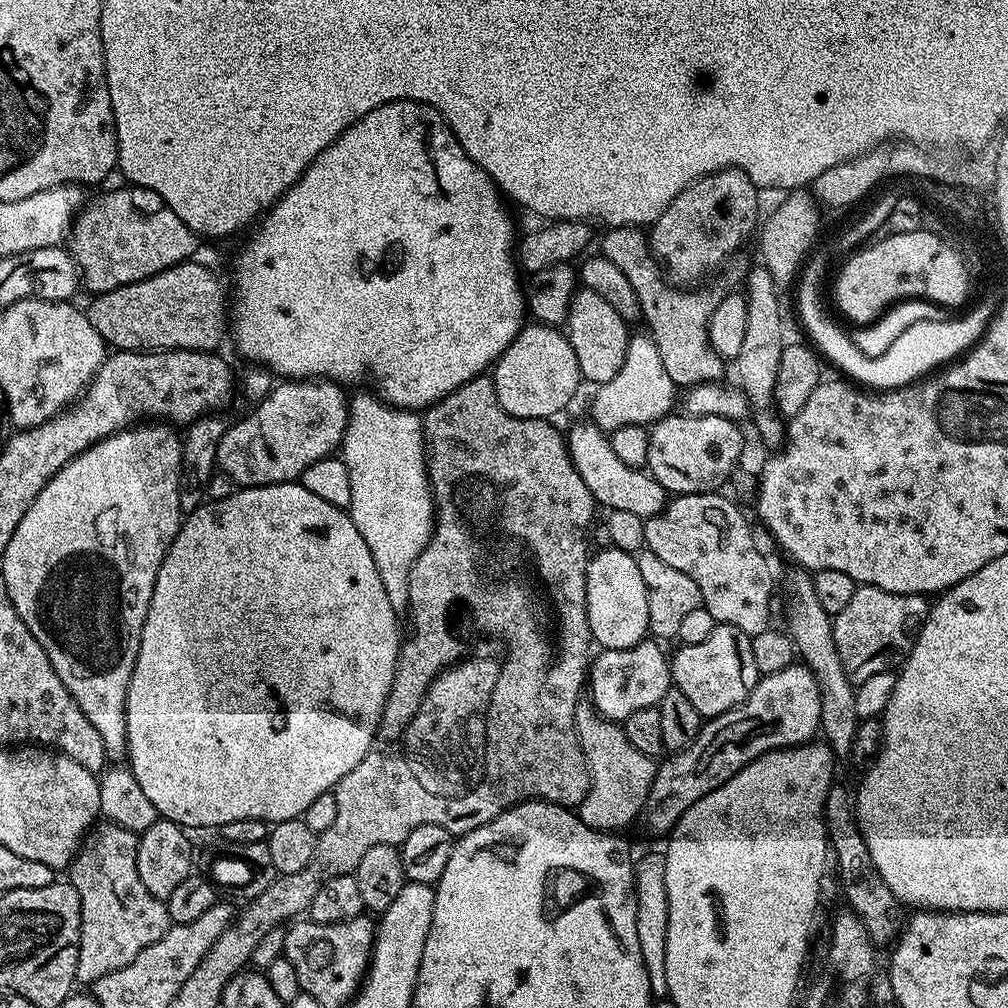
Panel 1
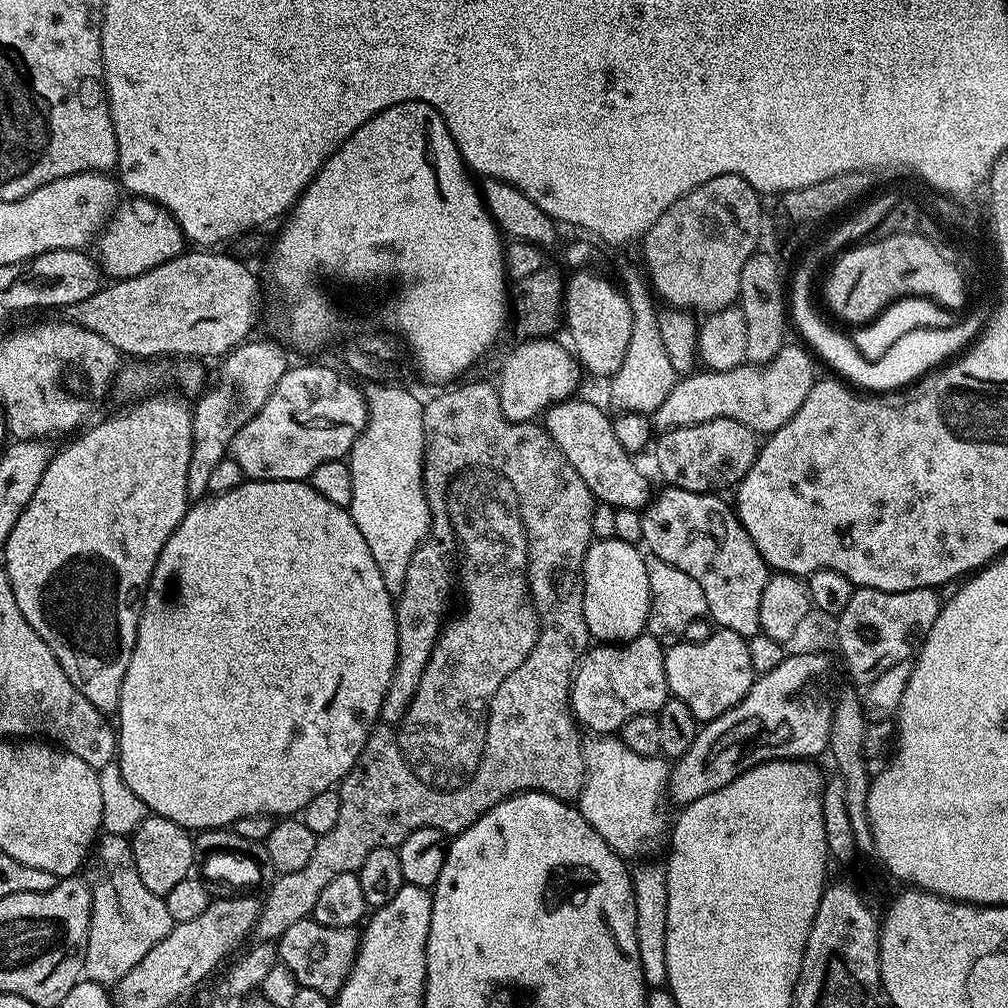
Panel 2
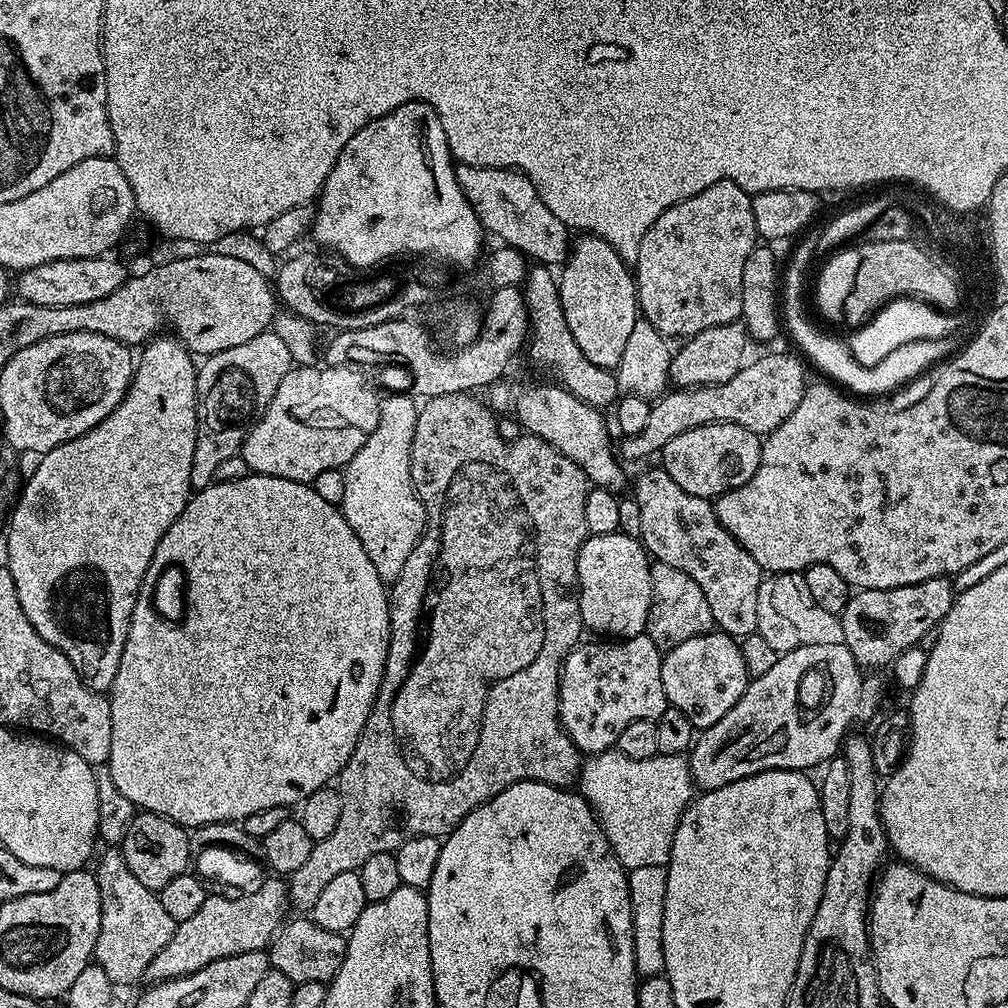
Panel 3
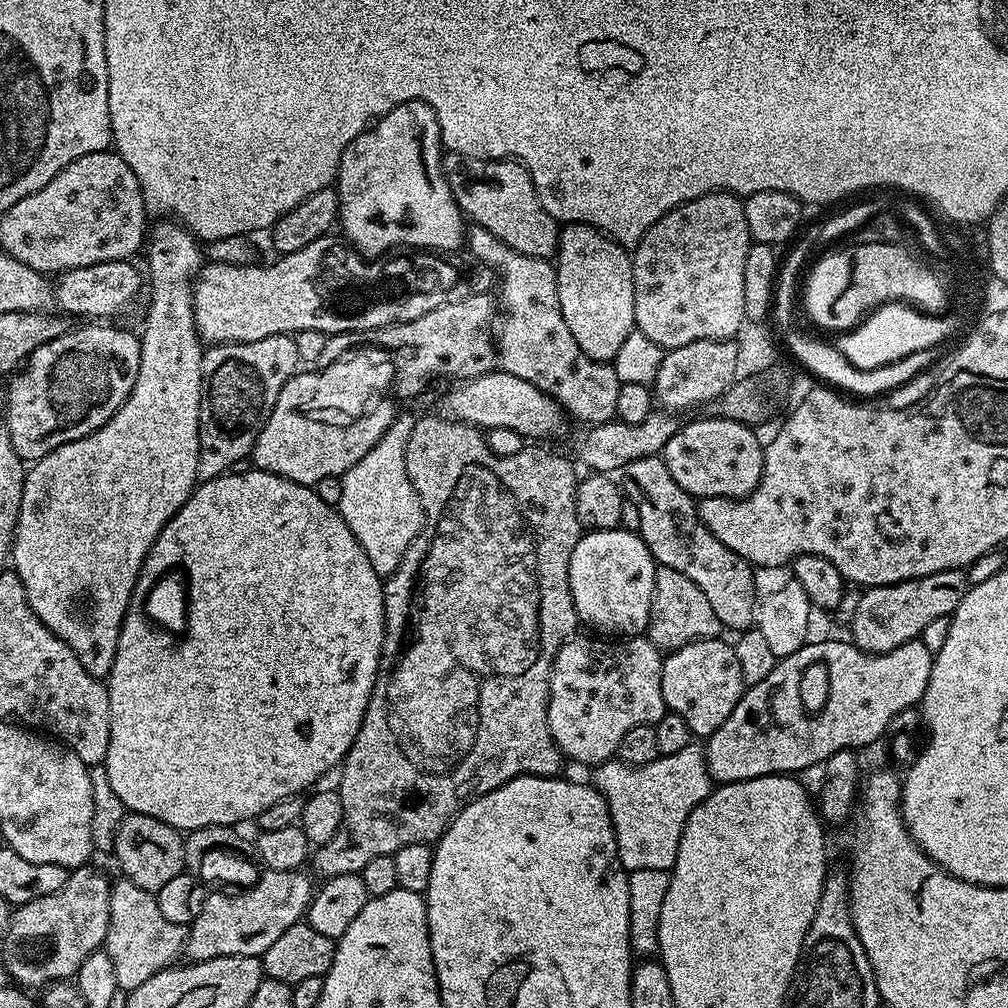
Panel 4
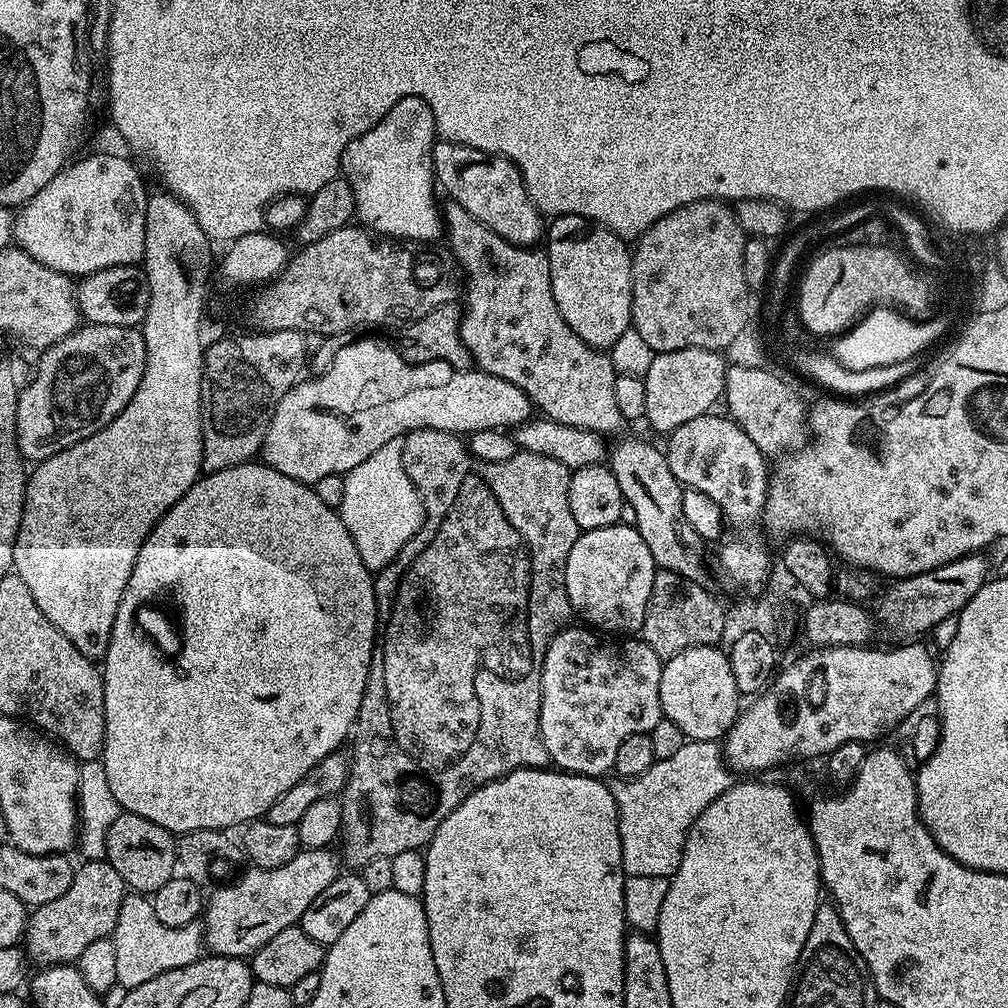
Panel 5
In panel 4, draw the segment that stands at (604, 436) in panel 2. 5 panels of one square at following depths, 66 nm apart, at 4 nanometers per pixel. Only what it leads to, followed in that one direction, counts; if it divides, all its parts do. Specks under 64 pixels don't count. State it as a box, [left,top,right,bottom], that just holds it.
[443,370,566,442]

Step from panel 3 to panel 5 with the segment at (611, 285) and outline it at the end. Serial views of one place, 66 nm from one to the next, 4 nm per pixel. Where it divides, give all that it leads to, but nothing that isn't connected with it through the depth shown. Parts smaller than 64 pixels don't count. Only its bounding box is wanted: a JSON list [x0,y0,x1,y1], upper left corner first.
[546,216,632,350]

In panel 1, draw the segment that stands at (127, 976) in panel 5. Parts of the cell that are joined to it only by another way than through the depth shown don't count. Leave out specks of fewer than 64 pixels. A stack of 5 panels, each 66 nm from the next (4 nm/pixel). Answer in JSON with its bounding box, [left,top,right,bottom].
[67,822,170,986]

